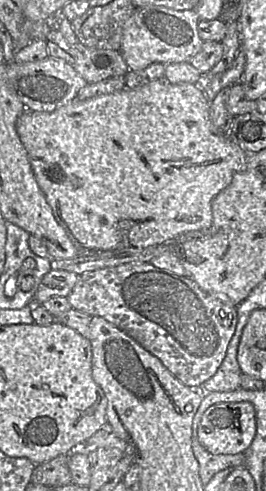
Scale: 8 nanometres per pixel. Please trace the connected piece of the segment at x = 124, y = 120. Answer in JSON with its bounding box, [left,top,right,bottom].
[16,78,249,253]

